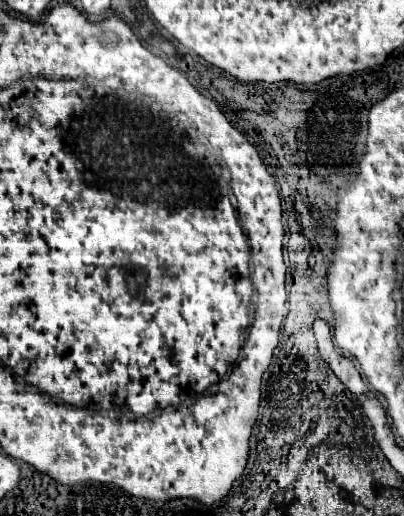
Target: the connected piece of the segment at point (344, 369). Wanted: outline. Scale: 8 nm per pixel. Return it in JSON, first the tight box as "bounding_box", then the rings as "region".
{"bounding_box":[313,320,361,384],"region":[[[315,320],[313,322],[313,332],[315,332],[315,340],[317,340],[317,348],[319,348],[319,356],[323,358],[323,362],[333,370],[333,374],[347,384],[349,378],[361,378],[359,372],[355,370],[355,366],[345,360],[343,356],[339,356],[333,348],[331,342],[331,332],[329,332],[329,324],[323,320]]]}

